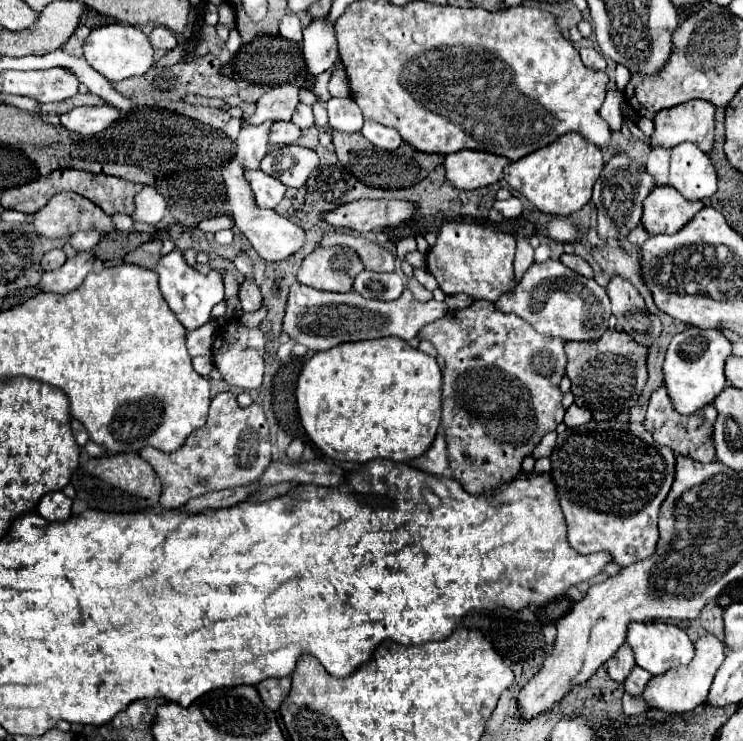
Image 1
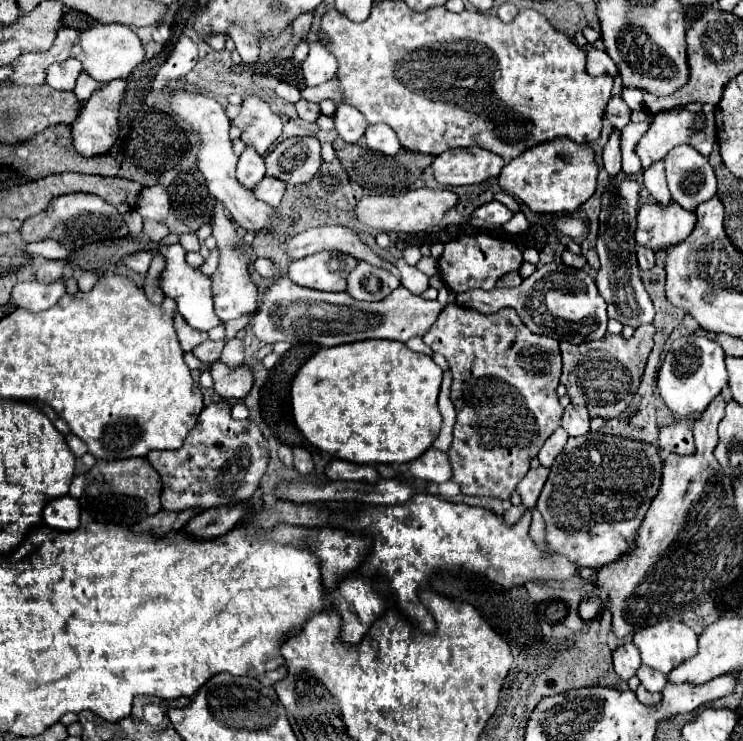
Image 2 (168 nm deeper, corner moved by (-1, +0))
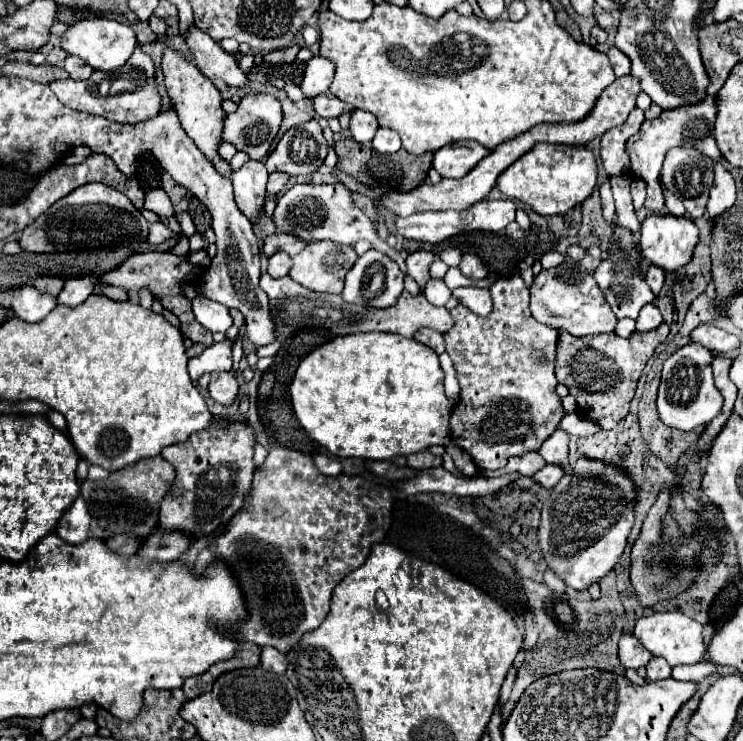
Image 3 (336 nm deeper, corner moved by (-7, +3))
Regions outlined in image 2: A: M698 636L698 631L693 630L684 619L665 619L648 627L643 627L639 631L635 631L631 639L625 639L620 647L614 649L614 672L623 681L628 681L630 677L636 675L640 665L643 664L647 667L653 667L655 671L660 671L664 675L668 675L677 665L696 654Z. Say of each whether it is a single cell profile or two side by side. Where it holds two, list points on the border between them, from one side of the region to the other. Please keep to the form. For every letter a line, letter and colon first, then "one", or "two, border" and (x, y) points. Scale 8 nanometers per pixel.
A: two, border (631, 638), (640, 653), (640, 660), (643, 663)

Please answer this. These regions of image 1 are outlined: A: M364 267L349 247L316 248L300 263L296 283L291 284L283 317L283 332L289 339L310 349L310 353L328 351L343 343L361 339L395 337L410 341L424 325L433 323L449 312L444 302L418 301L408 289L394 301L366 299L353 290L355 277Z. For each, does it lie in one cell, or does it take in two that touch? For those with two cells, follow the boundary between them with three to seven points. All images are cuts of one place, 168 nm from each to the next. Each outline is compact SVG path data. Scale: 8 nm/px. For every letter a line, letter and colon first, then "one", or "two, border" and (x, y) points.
A: two, border (297, 282), (322, 290), (337, 292), (352, 290)

